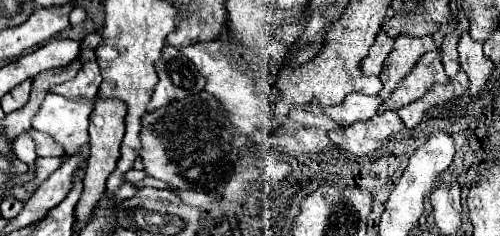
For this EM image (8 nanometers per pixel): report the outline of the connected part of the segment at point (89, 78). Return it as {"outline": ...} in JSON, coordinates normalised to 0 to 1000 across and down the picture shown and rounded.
{"outline":[[[176,258],[160,284],[156,318],[144,343],[100,369],[100,394],[116,394],[116,403],[128,403],[128,411],[140,411],[140,419],[152,419],[152,411],[192,419],[192,386],[196,386],[204,339],[196,267]]]}

